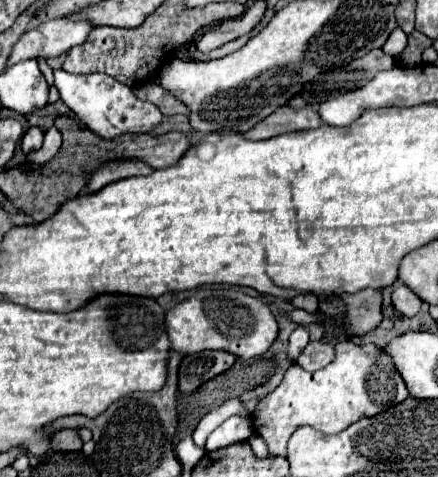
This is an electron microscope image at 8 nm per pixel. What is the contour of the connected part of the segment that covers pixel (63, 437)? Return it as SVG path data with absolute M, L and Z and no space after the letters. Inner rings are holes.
M71 428L55 432L55 436L51 440L51 448L57 452L79 452L81 446L83 446L83 442L81 442L77 430L71 430Z

